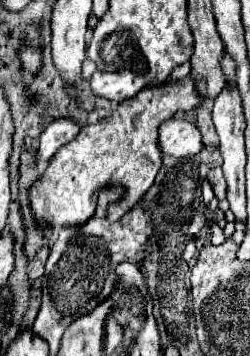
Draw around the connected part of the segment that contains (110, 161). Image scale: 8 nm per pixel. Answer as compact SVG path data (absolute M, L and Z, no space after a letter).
M193 78L165 82L159 86L143 88L135 98L121 102L111 116L97 124L87 124L81 128L77 138L63 146L41 178L29 188L29 202L39 226L45 222L49 226L77 226L87 222L95 214L97 194L111 184L125 186L125 198L117 206L109 206L107 218L113 222L121 218L129 206L143 198L151 188L161 164L161 148L157 140L157 130L161 122L173 118L177 112L189 112L203 102L201 94L195 90Z

